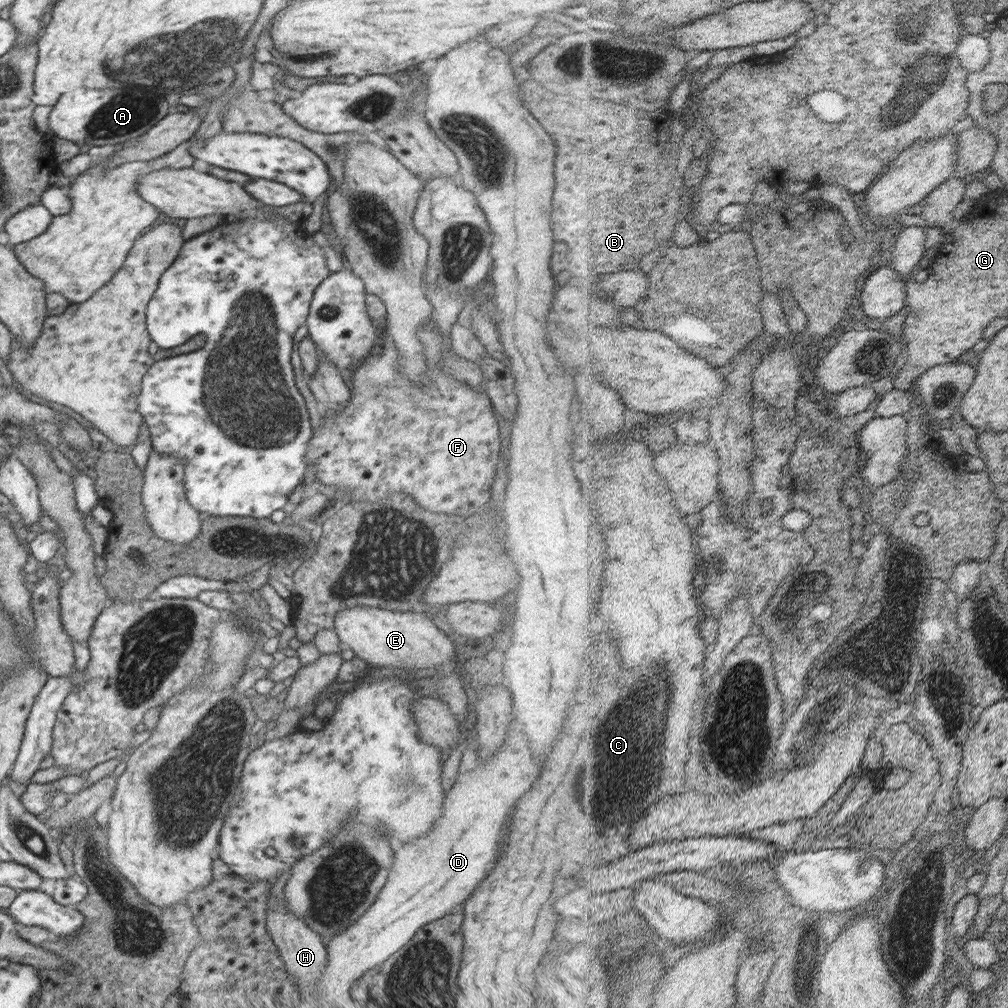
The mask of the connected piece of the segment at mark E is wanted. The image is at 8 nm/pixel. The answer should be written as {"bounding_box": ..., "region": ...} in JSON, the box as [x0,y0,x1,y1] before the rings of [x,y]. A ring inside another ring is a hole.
{"bounding_box":[333,607,468,723],"region":[[[350,607],[335,614],[333,630],[339,639],[354,651],[355,656],[365,660],[371,667],[390,667],[398,671],[415,671],[436,668],[433,677],[428,677],[426,692],[446,703],[455,717],[462,723],[467,717],[468,695],[462,686],[460,662],[454,661],[455,644],[428,618],[426,612],[393,611],[378,607]]]}

